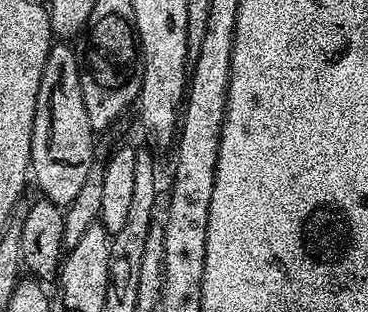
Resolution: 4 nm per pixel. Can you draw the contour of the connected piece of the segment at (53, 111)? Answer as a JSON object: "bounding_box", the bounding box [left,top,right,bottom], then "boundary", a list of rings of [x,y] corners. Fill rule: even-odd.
{"bounding_box":[30,41,97,208],"boundary":[[[67,41],[52,42],[49,57],[45,57],[31,134],[30,178],[39,186],[38,194],[42,198],[62,208],[77,197],[85,177],[89,177],[89,169],[96,162],[97,132],[89,125],[89,113],[85,113],[79,57],[76,48],[71,46]]]}

